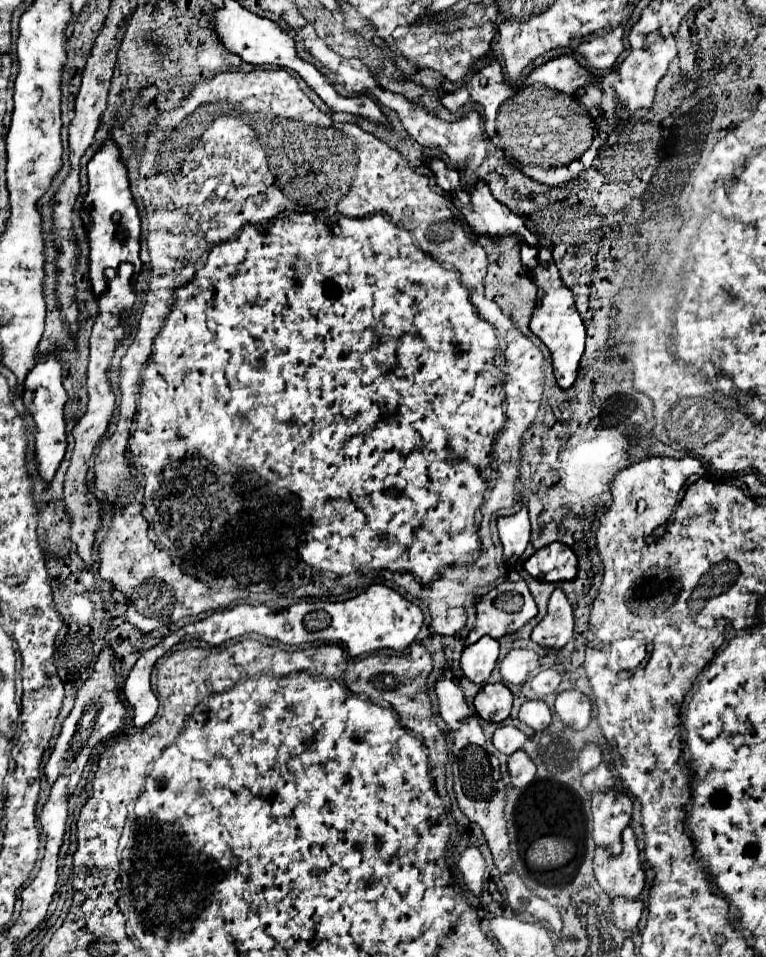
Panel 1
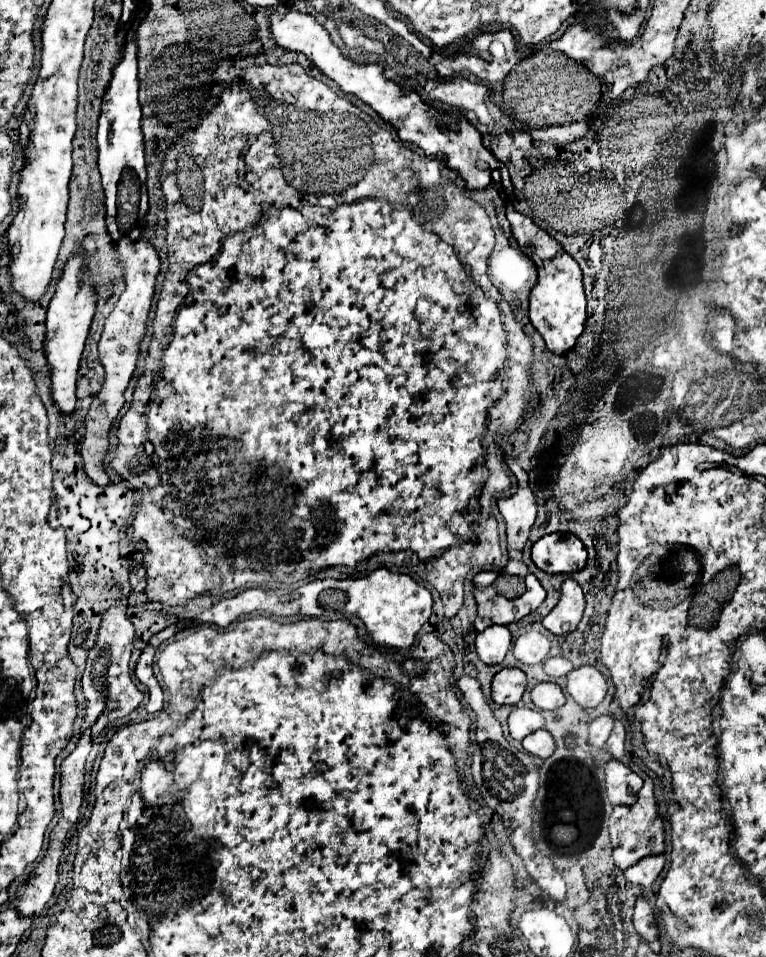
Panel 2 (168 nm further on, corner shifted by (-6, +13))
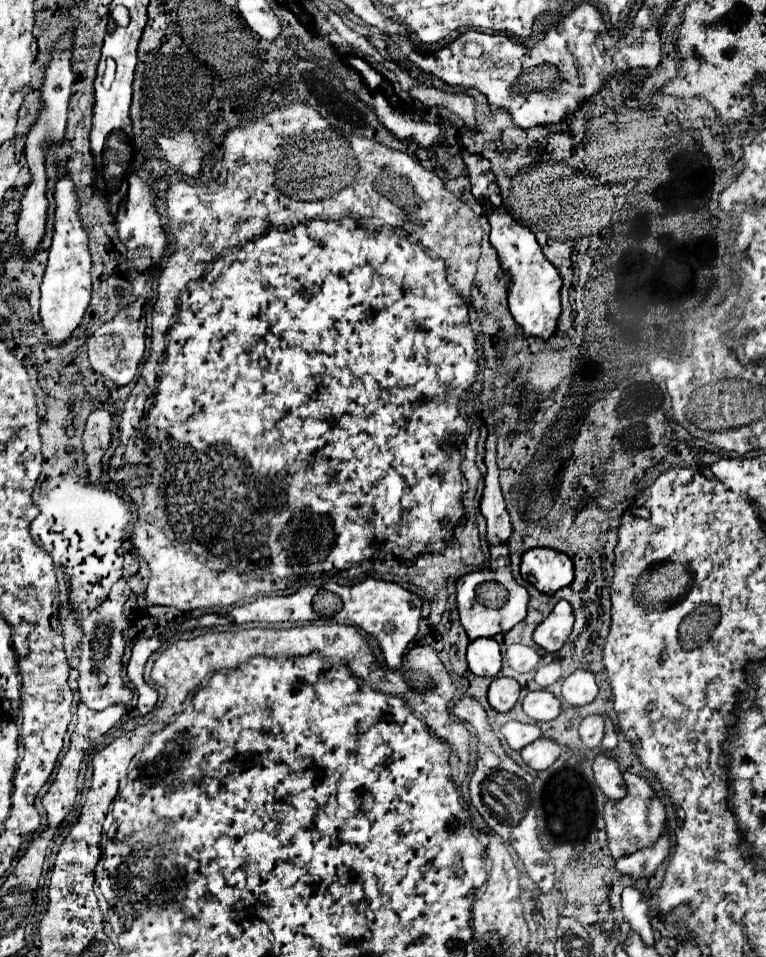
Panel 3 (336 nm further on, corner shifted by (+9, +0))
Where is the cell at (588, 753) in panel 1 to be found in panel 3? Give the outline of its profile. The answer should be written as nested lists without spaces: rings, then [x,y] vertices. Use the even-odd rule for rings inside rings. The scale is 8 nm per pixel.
[[[588,715],[580,723],[580,739],[584,747],[596,749],[602,741],[602,735],[604,735],[604,719],[600,715]]]

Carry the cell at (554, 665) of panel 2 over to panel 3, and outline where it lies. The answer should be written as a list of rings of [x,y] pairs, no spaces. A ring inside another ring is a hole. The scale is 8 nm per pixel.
[[[548,663],[548,665],[540,665],[536,669],[536,683],[544,689],[550,687],[552,683],[556,683],[562,677],[562,669],[558,663]]]

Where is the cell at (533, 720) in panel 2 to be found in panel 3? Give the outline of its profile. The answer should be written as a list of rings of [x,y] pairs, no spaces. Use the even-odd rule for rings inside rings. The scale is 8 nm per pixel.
[[[508,721],[504,727],[502,727],[502,735],[508,743],[510,749],[516,749],[520,751],[524,745],[536,741],[542,733],[540,729],[534,725],[534,723],[520,723],[520,721]]]

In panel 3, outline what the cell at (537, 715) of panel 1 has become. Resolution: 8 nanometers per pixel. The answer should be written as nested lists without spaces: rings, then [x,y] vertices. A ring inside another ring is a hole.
[[[532,691],[522,701],[524,713],[532,721],[552,721],[560,713],[560,701],[548,691]]]

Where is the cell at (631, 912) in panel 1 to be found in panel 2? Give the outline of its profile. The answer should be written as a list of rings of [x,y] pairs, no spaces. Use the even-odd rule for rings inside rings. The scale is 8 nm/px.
[[[665,854],[659,856],[645,856],[643,860],[639,860],[639,864],[633,864],[631,868],[625,870],[625,878],[631,884],[637,884],[641,888],[649,888],[655,878],[659,876],[659,872],[665,866]]]

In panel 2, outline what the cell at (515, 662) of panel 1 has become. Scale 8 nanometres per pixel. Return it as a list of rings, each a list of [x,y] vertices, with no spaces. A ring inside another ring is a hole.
[[[525,632],[513,644],[513,654],[525,664],[539,664],[549,656],[551,644],[539,632]]]

